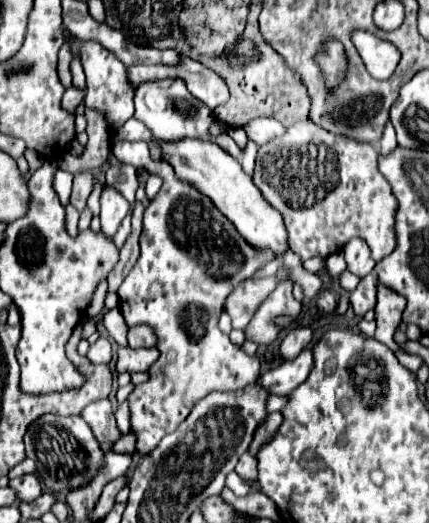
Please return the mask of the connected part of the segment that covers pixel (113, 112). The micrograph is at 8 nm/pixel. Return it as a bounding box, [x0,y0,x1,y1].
[69,38,135,129]

